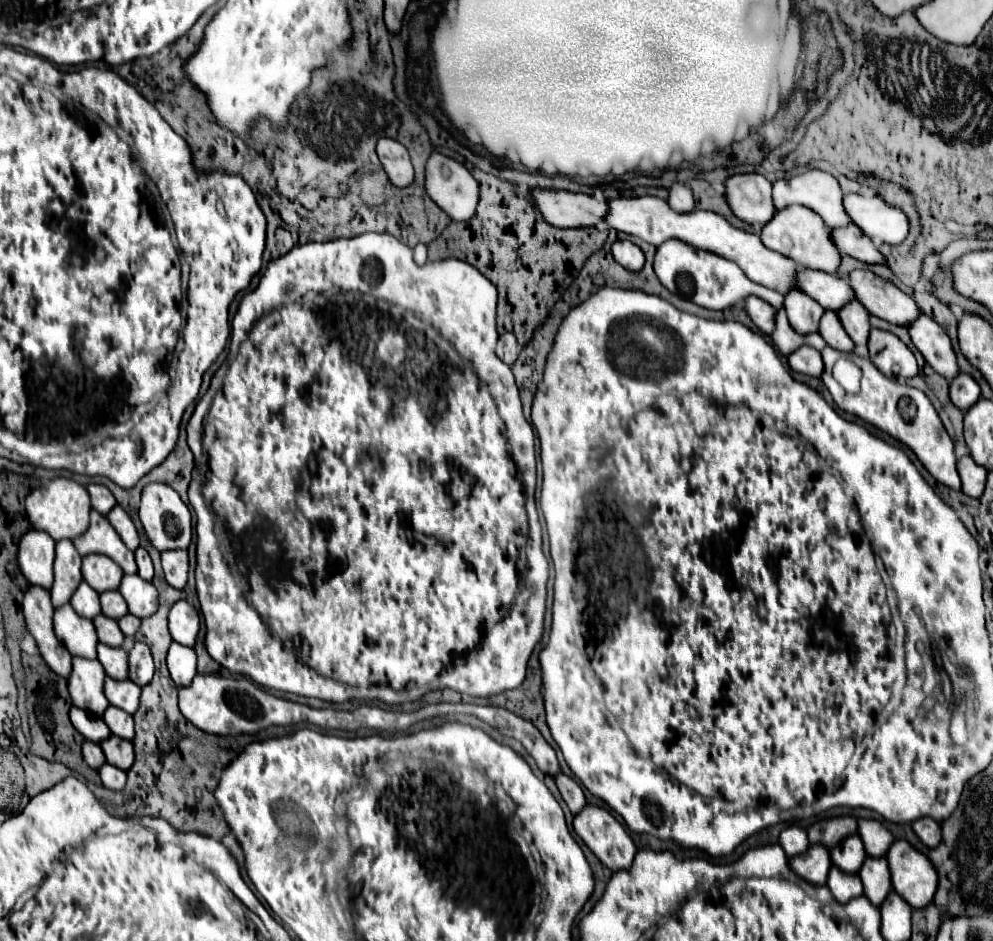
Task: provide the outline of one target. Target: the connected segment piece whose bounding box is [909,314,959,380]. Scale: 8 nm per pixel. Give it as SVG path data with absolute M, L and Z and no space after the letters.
M921 314L921 318L909 326L909 334L913 344L921 350L935 372L939 372L947 380L959 374L957 354L953 350L951 338L933 318Z

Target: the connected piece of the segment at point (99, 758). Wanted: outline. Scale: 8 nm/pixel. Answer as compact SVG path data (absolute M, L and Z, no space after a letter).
M89 740L83 742L83 758L85 758L85 762L87 762L91 768L95 768L95 770L105 764L105 756L103 756L101 746L95 744L95 742L89 742Z

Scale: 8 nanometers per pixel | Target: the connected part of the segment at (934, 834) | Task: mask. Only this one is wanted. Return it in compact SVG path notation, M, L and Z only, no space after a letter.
M929 816L915 820L913 830L923 840L923 844L929 848L935 848L941 842L941 824L937 820L935 822L929 820Z

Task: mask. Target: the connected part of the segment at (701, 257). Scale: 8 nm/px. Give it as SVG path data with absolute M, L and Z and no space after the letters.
M683 240L663 242L657 248L653 268L655 268L657 278L661 280L661 284L667 290L671 290L673 294L687 298L699 306L711 308L711 310L731 308L733 304L741 302L743 298L747 298L751 294L761 296L769 304L775 304L777 310L783 306L783 294L747 280L747 276L741 272L741 268L733 260L727 260L723 256L715 256L713 252L703 252L701 248L691 248L691 244L683 244Z

